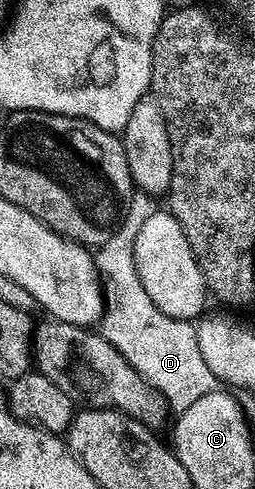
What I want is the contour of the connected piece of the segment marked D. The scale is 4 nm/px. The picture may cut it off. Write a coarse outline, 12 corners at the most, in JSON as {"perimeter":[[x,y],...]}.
{"perimeter":[[134,191],[94,253],[99,334],[172,411],[218,389],[195,326],[166,316],[137,275],[157,212]]}

